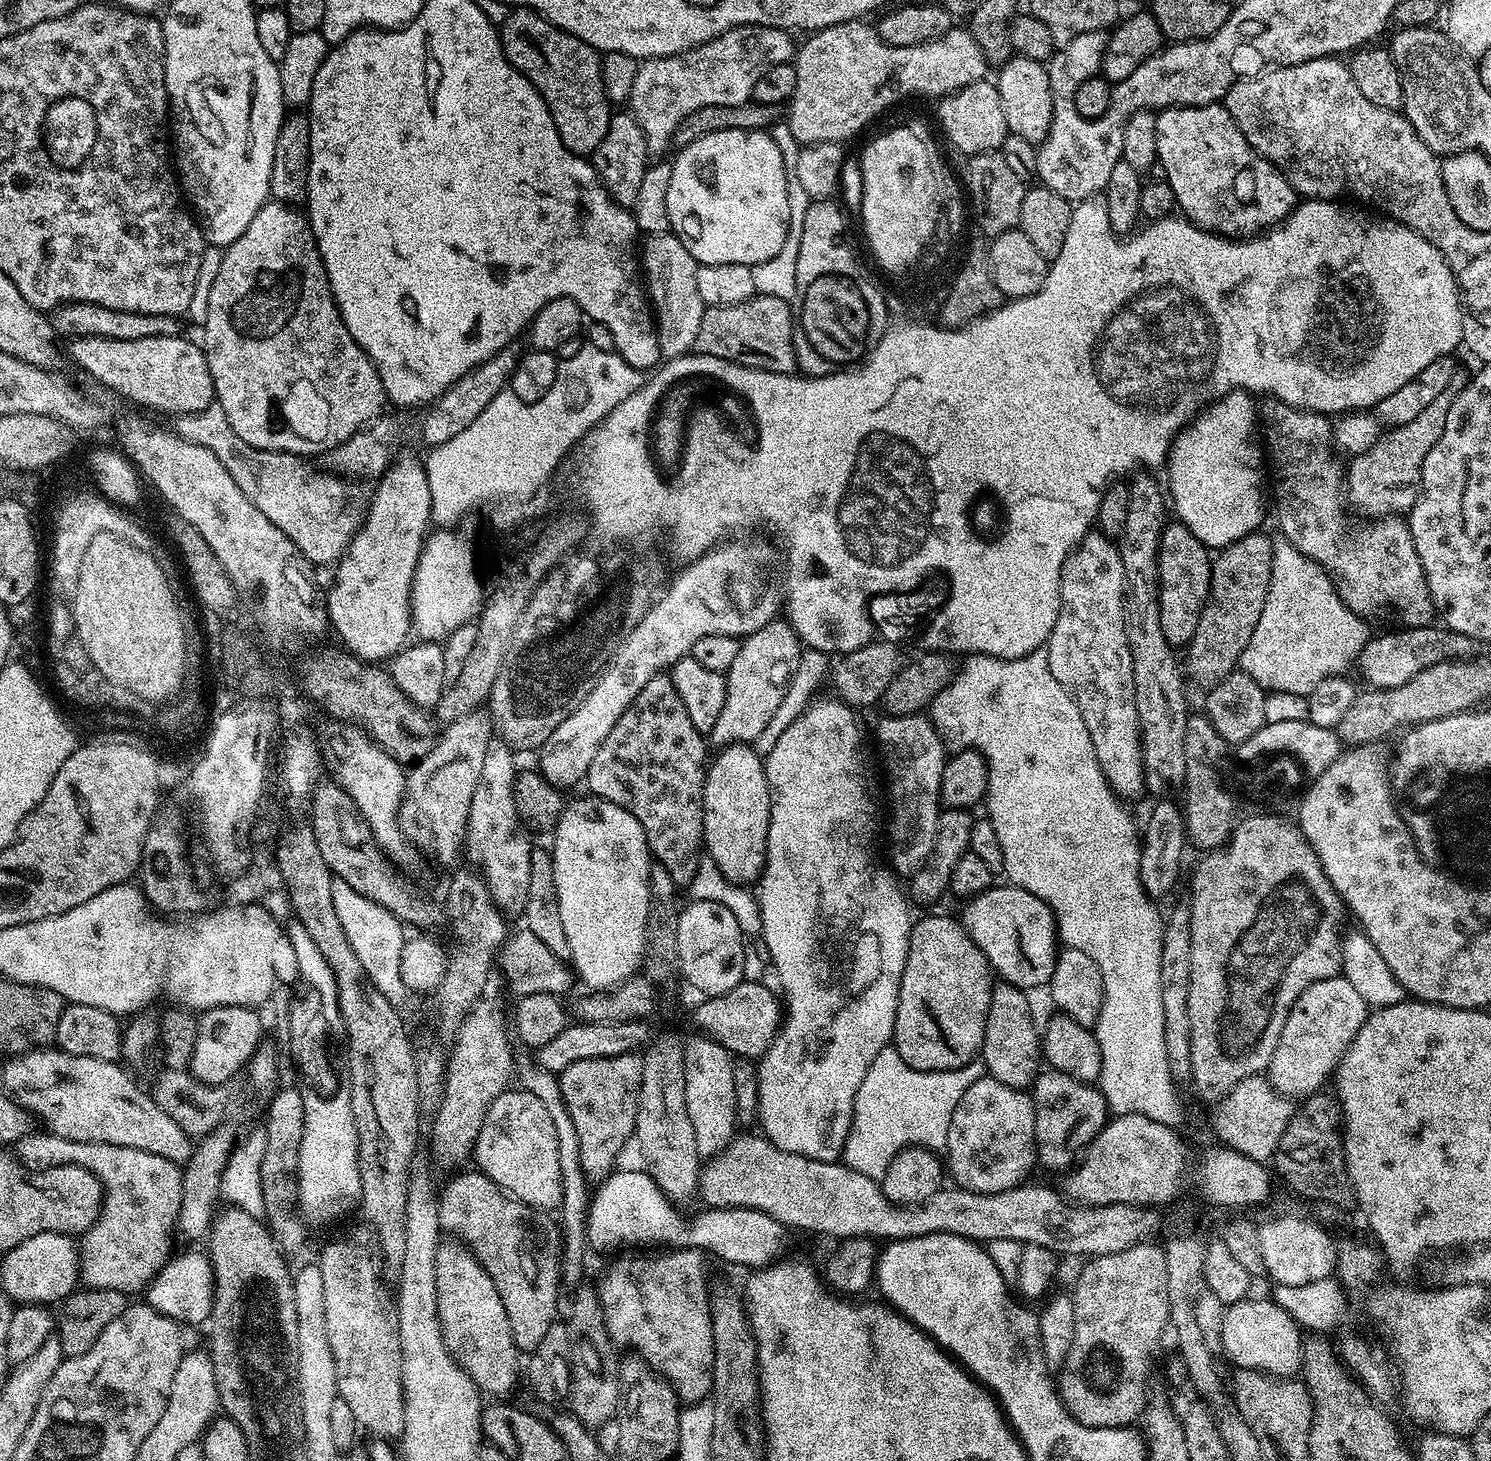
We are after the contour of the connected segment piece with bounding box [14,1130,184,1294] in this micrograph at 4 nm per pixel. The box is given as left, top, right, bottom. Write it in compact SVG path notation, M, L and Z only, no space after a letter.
M34 1130L14 1145L14 1155L28 1168L53 1168L63 1164L77 1164L90 1170L104 1188L104 1205L98 1218L79 1237L80 1280L89 1288L109 1288L125 1294L143 1293L173 1255L172 1236L182 1202L184 1174L181 1165L173 1160L150 1154L130 1146L110 1146L102 1142L78 1142L70 1138L54 1136L48 1132Z

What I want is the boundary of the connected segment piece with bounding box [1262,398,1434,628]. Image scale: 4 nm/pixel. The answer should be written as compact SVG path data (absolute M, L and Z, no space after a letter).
M1279 399L1267 401L1268 409L1262 412L1262 436L1266 441L1266 452L1270 464L1276 467L1276 481L1271 481L1270 488L1276 491L1276 520L1280 523L1279 535L1289 540L1306 558L1319 564L1332 580L1337 594L1351 612L1361 618L1369 618L1383 608L1393 608L1400 615L1401 625L1423 628L1434 620L1434 609L1430 590L1426 586L1426 578L1422 570L1422 562L1418 558L1418 550L1414 550L1414 538L1408 529L1408 521L1403 515L1382 516L1360 522L1355 528L1344 517L1346 500L1342 489L1346 484L1346 476L1342 464L1332 457L1334 453L1334 424L1327 415L1318 412L1306 412L1289 404L1280 403Z

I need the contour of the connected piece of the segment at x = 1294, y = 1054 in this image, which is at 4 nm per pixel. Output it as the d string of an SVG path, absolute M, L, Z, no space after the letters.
M1337 974L1325 980L1316 980L1303 994L1294 1002L1290 1014L1286 1018L1286 1026L1282 1026L1282 1034L1278 1038L1278 1046L1274 1050L1274 1058L1270 1058L1266 1069L1266 1078L1272 1083L1272 1087L1279 1090L1281 1094L1289 1098L1307 1098L1325 1087L1324 1083L1329 1083L1330 1077L1335 1073L1340 1059L1344 1056L1344 1051L1354 1042L1362 1022L1366 1022L1370 1006L1350 986L1350 982L1345 980L1343 975Z

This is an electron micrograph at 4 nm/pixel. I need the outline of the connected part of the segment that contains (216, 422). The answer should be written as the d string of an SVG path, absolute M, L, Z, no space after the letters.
M215 402L201 412L175 417L174 423L176 423L174 425L176 435L194 442L198 446L206 446L206 450L210 450L214 454L214 458L218 458L218 462L222 462L222 466L226 466L226 470L230 470L230 478L234 478L234 482L238 482L238 490L242 490L242 494L246 494L246 498L250 498L250 502L254 502L254 506L258 506L258 510L262 510L262 514L266 514L266 518L270 518L270 522L274 522L274 526L278 526L278 530L282 530L282 534L286 534L286 538L290 538L301 557L309 565L335 565L348 551L350 542L356 537L356 532L363 524L368 511L369 497L366 492L364 496L363 486L365 485L363 483L336 475L332 471L321 470L319 467L317 467L318 469L311 468L308 465L311 463L305 457L292 456L288 452L262 450L242 442L242 438L238 438L238 434L234 434L230 422L226 422L226 414L222 410L222 406Z

